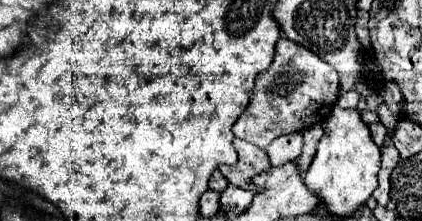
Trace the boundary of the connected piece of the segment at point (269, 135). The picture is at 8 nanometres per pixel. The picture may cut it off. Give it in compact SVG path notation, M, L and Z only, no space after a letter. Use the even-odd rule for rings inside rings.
M281 35L275 45L275 57L271 65L257 75L249 105L233 125L233 133L235 137L265 149L279 135L305 131L307 127L325 121L329 117L329 111L335 107L337 99L339 99L337 71L333 71L333 67L317 59L317 55L313 55L305 47L291 43Z

